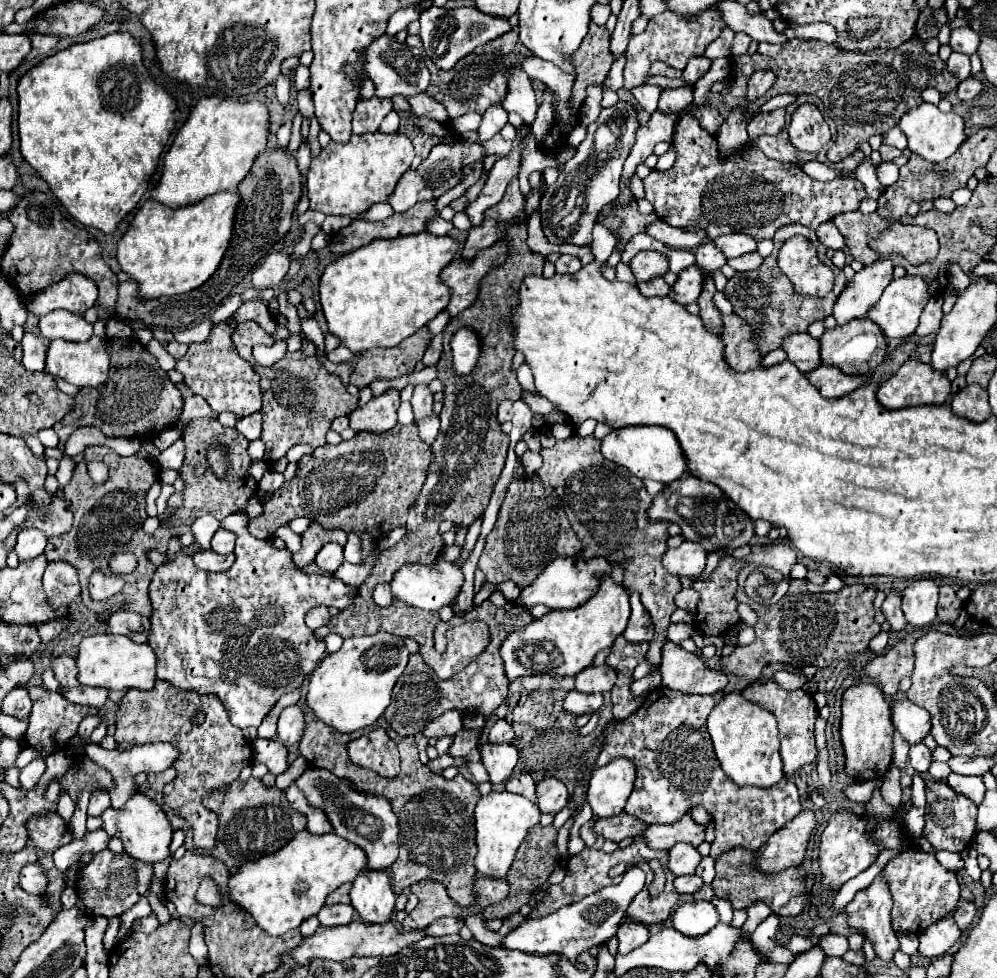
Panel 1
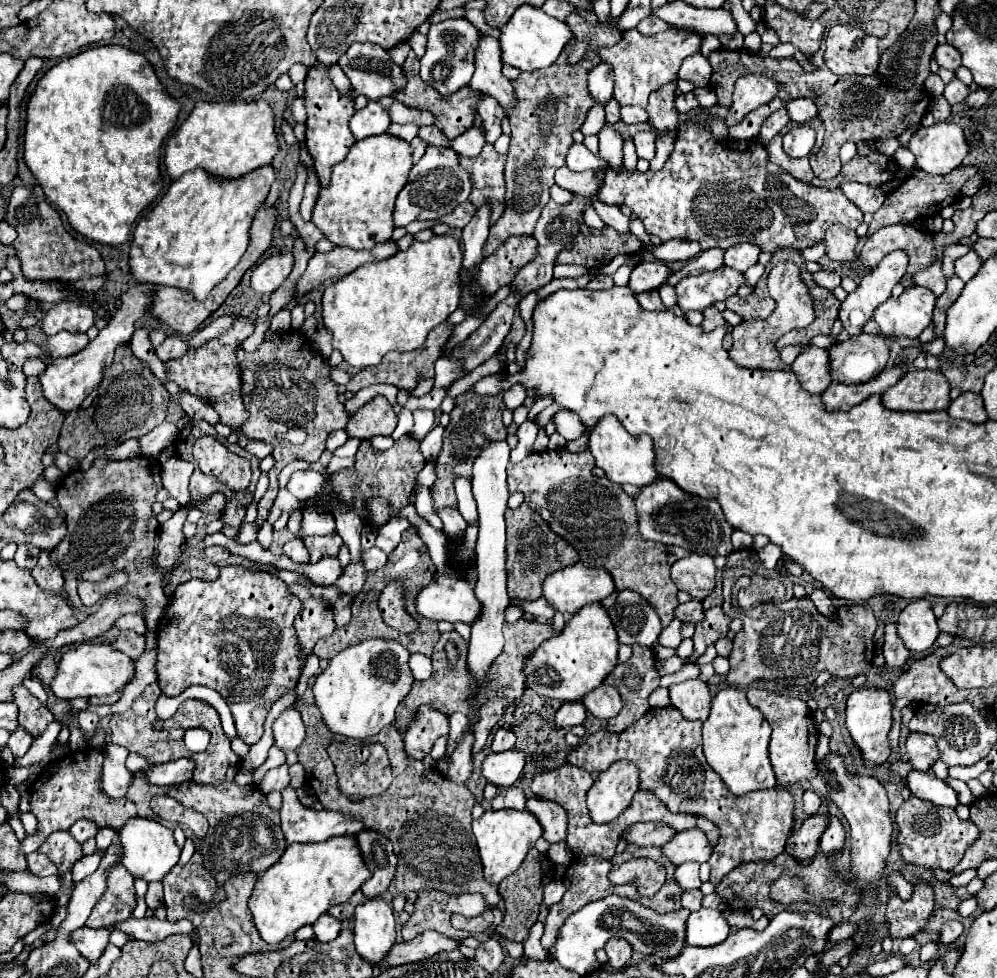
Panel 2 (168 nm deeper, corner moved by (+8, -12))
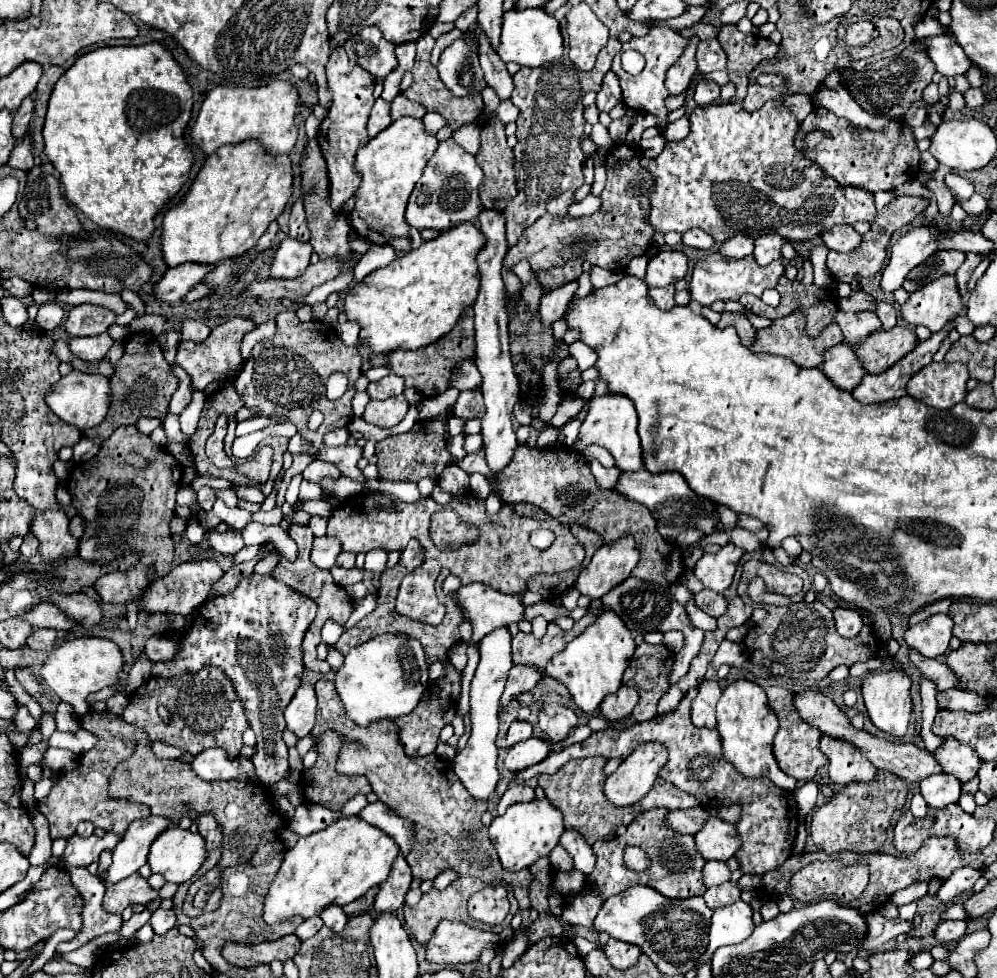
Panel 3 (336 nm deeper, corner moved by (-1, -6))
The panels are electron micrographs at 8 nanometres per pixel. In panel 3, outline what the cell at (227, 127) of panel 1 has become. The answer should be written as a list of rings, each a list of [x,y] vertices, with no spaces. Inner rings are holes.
[[[273,81],[259,87],[215,87],[203,101],[191,137],[207,155],[223,145],[247,139],[259,139],[271,155],[281,155],[289,153],[297,143],[297,111],[299,93],[291,81]]]

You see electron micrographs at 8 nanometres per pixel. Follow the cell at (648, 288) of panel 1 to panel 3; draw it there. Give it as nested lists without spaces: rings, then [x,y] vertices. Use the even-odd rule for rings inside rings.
[[[673,285],[661,287],[661,289],[651,287],[651,289],[649,289],[649,295],[651,295],[651,299],[655,301],[655,305],[657,305],[659,309],[663,309],[663,311],[669,311],[669,309],[675,305],[675,301],[673,301],[675,287],[673,287]]]

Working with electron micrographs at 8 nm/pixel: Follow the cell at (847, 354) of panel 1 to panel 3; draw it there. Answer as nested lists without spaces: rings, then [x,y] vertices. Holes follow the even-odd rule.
[[[893,327],[891,331],[875,331],[859,343],[855,349],[857,357],[863,361],[863,367],[871,375],[887,371],[895,361],[905,357],[917,347],[919,339],[907,327]]]

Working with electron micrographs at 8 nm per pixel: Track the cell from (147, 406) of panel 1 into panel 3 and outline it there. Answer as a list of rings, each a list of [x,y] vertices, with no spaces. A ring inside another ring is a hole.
[[[135,333],[125,343],[125,353],[115,365],[115,375],[111,377],[111,389],[113,389],[113,403],[109,407],[109,417],[97,427],[89,429],[89,433],[83,433],[85,437],[95,439],[97,443],[103,443],[117,427],[121,425],[135,425],[141,417],[155,417],[163,419],[169,411],[171,395],[177,391],[179,379],[173,375],[171,367],[167,365],[161,345],[155,335],[151,333]]]

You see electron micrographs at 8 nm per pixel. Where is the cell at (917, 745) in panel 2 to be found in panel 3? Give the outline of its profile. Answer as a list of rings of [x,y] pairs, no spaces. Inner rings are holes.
[[[953,737],[947,739],[937,751],[935,751],[937,761],[941,761],[941,767],[945,773],[955,775],[961,783],[971,781],[977,777],[977,771],[981,767],[981,757],[977,751],[973,751],[969,745],[963,745],[955,741]]]

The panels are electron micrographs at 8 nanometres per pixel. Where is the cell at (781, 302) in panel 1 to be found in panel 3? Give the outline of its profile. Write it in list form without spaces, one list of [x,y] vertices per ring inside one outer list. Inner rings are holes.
[[[785,275],[781,277],[781,281],[779,281],[779,285],[777,285],[777,291],[779,291],[779,295],[781,295],[779,307],[769,307],[769,305],[765,305],[759,297],[753,297],[753,295],[743,295],[743,297],[739,299],[739,303],[741,303],[747,311],[751,311],[753,315],[763,315],[763,317],[773,319],[773,321],[775,321],[775,319],[781,319],[781,317],[787,317],[787,315],[793,313],[793,311],[801,311],[801,313],[805,313],[805,317],[807,317],[807,329],[805,329],[805,331],[807,331],[809,335],[813,335],[813,337],[819,335],[823,327],[835,323],[835,311],[837,311],[837,301],[839,301],[837,293],[833,293],[833,291],[829,291],[829,289],[819,289],[817,285],[805,287],[801,281],[789,281]]]

